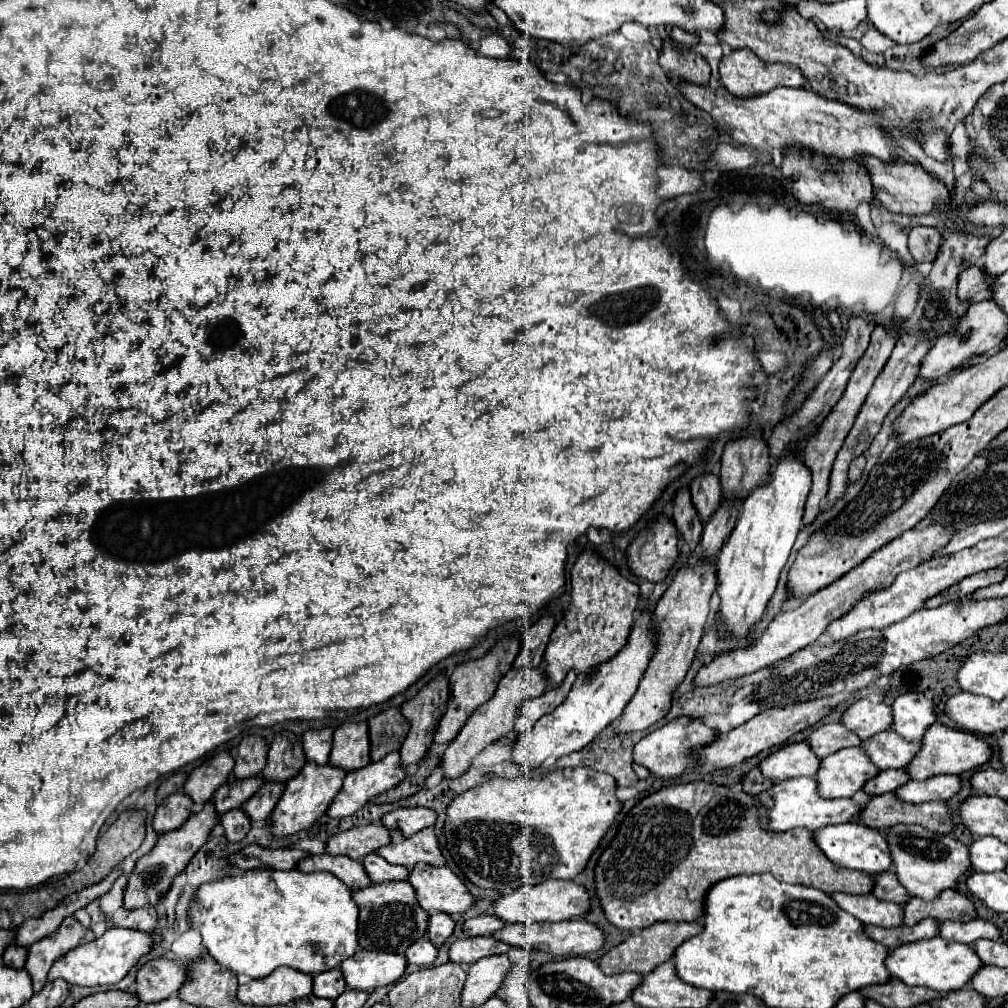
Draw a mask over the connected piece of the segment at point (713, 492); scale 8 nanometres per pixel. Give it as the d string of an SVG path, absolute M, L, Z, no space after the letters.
M714 472L700 474L698 478L692 480L690 490L692 490L692 502L694 502L696 510L700 512L702 522L706 522L706 518L712 516L712 510L716 510L722 500L720 478Z

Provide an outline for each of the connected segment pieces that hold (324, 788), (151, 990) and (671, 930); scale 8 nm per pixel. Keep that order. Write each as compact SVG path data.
M306 762L306 766L286 782L284 794L280 798L280 802L274 808L272 814L272 832L276 836L288 836L288 834L296 834L300 830L310 828L318 818L322 818L328 810L328 806L332 804L336 792L342 788L346 770L344 768L336 768L332 764L314 764L314 762Z
M156 958L136 972L136 996L140 1002L160 1002L168 996L176 996L184 982L184 966L166 958Z
M654 922L648 928L642 928L638 934L630 934L622 944L614 946L598 960L598 966L604 974L620 974L620 972L638 972L648 974L656 964L666 962L676 946L702 930L702 922Z

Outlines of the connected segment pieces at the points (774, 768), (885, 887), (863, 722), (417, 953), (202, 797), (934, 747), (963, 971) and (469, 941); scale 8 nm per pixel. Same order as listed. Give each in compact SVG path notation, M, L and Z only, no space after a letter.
M806 742L786 744L760 760L758 770L770 780L788 780L798 776L812 776L820 766L820 758L808 748Z
M880 872L872 876L874 888L872 888L872 896L880 898L880 900L888 900L894 904L904 904L904 900L908 900L908 892L904 892L904 888L900 888L900 882L896 880L896 874L892 872Z
M868 698L854 700L842 714L842 724L854 732L862 742L876 732L888 730L892 722L892 710L886 702L870 702Z
M420 938L406 950L406 960L408 960L408 964L416 964L416 966L430 966L434 962L436 954L438 954L436 946L432 946L430 940Z
M218 752L208 762L194 768L184 784L184 792L194 800L196 806L204 806L216 788L224 784L234 768L234 758L230 752Z
M932 724L926 728L920 740L920 750L914 754L914 758L906 764L904 770L912 780L926 780L934 774L960 774L966 770L974 770L984 762L988 762L988 756L990 756L990 746L978 736L942 724Z
M934 936L928 940L916 940L916 942L896 946L894 950L888 952L884 966L890 972L890 976L900 978L908 986L926 986L940 994L946 994L964 988L972 978L972 974L982 966L982 962L968 944L948 942Z
M484 936L484 938L462 938L456 940L450 950L448 950L448 958L456 964L474 964L484 956L492 956L492 954L506 954L510 948L492 938L492 936Z

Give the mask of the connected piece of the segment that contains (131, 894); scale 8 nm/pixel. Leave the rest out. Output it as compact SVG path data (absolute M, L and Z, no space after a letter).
M212 800L196 814L192 814L178 830L174 832L164 832L156 846L146 854L144 858L138 860L134 876L126 884L126 894L124 894L124 906L126 908L142 908L142 906L154 906L160 900L160 894L164 894L170 888L172 878L186 868L188 860L206 844L212 828L218 824L218 812L212 804Z

